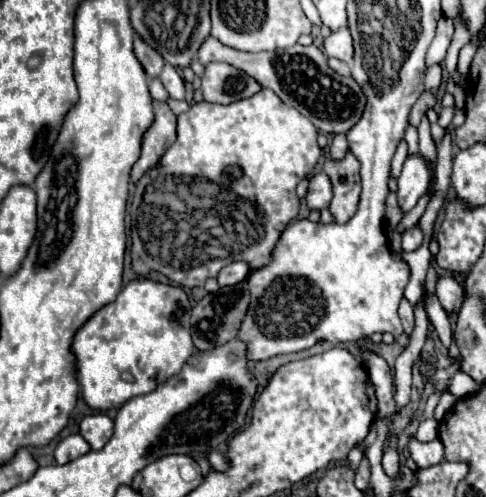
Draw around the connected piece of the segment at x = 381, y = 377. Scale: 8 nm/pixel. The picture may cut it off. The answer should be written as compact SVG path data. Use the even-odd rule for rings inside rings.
M362 350L360 358L368 366L368 374L372 384L376 386L376 396L378 396L378 416L390 416L394 414L394 380L390 374L390 368L382 356L370 350Z

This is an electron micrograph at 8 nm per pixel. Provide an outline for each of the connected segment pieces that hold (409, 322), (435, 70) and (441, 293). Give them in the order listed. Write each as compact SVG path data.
M406 298L400 300L400 308L398 308L398 314L400 314L400 320L402 320L402 326L404 326L404 332L410 334L412 328L414 328L414 312L412 312L412 306Z
M436 64L436 66L432 66L432 68L426 72L426 80L424 80L426 92L436 94L438 88L440 88L440 82L442 82L442 68Z
M440 276L436 282L436 296L446 312L458 312L464 302L464 290L454 276Z

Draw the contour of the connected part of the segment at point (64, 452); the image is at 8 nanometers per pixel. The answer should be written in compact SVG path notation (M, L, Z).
M72 434L58 442L54 450L54 458L56 458L56 464L66 464L86 452L90 452L90 444L80 434Z

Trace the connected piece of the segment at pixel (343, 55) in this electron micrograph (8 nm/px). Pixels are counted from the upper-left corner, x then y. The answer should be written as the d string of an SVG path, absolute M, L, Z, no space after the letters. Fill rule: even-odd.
M342 28L338 32L332 32L326 40L324 40L324 52L326 56L338 58L346 64L352 64L352 56L354 56L354 46L352 46L352 36L348 28Z

